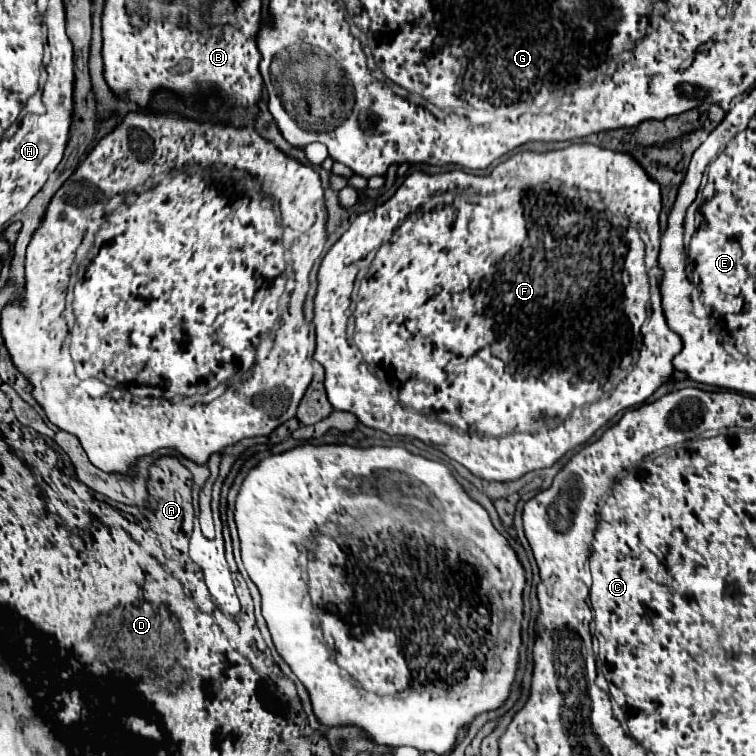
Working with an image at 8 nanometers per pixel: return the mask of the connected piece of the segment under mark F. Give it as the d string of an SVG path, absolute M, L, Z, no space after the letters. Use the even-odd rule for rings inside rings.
M580 143L580 145L570 145L570 147L566 147L566 149L560 149L560 151L556 151L556 150L551 150L551 151L548 151L548 152L542 152L542 153L539 153L539 152L534 152L534 151L530 151L530 150L528 150L528 151L525 151L525 152L524 152L524 151L523 151L523 152L519 152L519 153L517 153L517 154L515 154L515 155L513 155L513 156L511 156L511 157L510 157L510 158L509 158L509 159L507 159L507 160L506 160L506 161L504 161L504 162L502 162L502 163L500 163L500 164L499 164L499 165L497 165L497 166L496 166L496 167L495 167L495 168L494 168L494 169L493 169L493 170L492 170L492 172L491 172L491 173L490 173L490 174L488 174L488 176L475 176L475 175L473 175L473 174L466 174L466 173L465 173L465 172L463 172L463 171L462 171L462 170L453 170L453 171L449 171L449 172L443 172L443 173L438 173L438 174L434 174L434 175L426 175L426 173L420 173L420 171L414 171L414 173L412 173L412 175L410 175L410 177L408 177L408 179L406 179L406 181L404 181L404 183L402 183L402 185L400 185L400 187L398 187L398 191L396 191L396 193L394 193L394 195L392 195L392 197L390 197L390 199L388 199L388 201L386 201L386 203L382 203L382 205L378 205L378 207L374 207L374 209L370 209L370 211L366 211L366 213L362 213L362 215L358 215L358 217L356 217L356 219L354 219L354 223L352 223L352 225L350 225L350 229L348 229L348 231L346 231L346 233L344 233L344 235L342 235L342 237L340 237L340 239L338 239L338 241L336 241L336 243L334 243L334 247L332 247L332 249L330 249L330 251L328 251L328 253L326 253L326 257L324 257L324 259L322 259L322 265L320 265L320 271L318 271L318 293L316 293L316 299L314 299L314 327L316 327L316 353L314 353L314 359L316 359L316 361L318 361L318 363L322 363L322 365L324 365L324 369L326 369L326 381L324 381L324 385L326 385L326 393L328 393L328 401L330 401L330 403L332 403L332 407L334 407L334 409L340 409L340 411L350 411L350 413L354 413L354 415L356 415L356 417L358 417L358 421L360 421L360 423L362 423L362 425L366 425L366 427L372 427L372 429L380 429L380 431L384 431L384 433L388 433L388 435L414 435L414 437L418 437L418 439L422 439L422 441L424 441L424 443L430 443L430 445L436 445L436 447L438 447L438 449L440 449L440 451L444 451L444 453L446 453L446 455L448 455L448 457L450 457L450 459L454 459L454 461L458 461L458 463L462 463L462 465L464 465L464 467L468 467L468 469L470 469L470 471L472 471L472 473L474 473L474 475L476 475L476 477L482 477L482 479L486 479L486 481L514 481L514 479L518 479L518 477L522 477L522 475L524 475L524 473L528 473L528 471L534 471L534 469L544 469L544 467L552 467L552 465L554 465L554 463L556 463L556 461L558 461L558 459L560 459L560 457L562 457L562 455L564 455L564 453L566 453L566 451L570 451L570 449L574 449L574 447L576 447L576 445L580 445L580 443L586 443L586 441L588 441L588 439L590 439L590 437L592 437L592 435L594 435L594 431L598 431L598 429L600 429L600 427L602 427L602 425L606 425L606 423L608 423L608 421L610 421L610 419L612 419L612 417L614 417L614 415L616 415L616 413L618 413L618 411L622 411L622 409L628 409L628 407L634 407L634 405L640 405L640 403L644 403L644 399L648 399L648 397L650 397L650 395L652 395L652 393L654 393L654 391L656 391L656 389L658 389L658 387L660 387L660 385L662 385L662 383L664 383L664 381L666 381L666 377L668 377L668 375L670 375L670 373L672 373L672 371L674 371L674 367L672 367L672 359L674 359L674 355L676 355L676 353L678 353L678 351L680 351L680 349L682 349L682 341L680 341L680 337L678 337L678 335L676 335L676 333L674 333L674 331L670 331L670 329L668 329L668 325L667 325L667 323L666 323L666 320L665 320L665 318L664 318L664 314L663 314L663 309L662 309L662 299L661 299L661 293L660 293L660 289L659 289L659 288L660 288L660 286L659 286L659 283L660 283L660 280L661 280L661 275L662 275L662 270L660 270L660 268L659 268L659 267L658 267L658 265L657 265L657 260L658 260L658 255L659 255L659 251L660 251L660 237L661 237L661 231L660 231L660 226L659 226L659 216L660 216L660 213L661 213L661 210L662 210L662 197L661 197L661 190L660 190L660 187L658 187L658 183L656 183L656 181L652 181L652 179L650 179L650 177L648 177L648 175L646 175L646 171L644 171L644 169L642 169L642 167L640 167L640 165L638 165L638 161L634 161L634 159L632 159L632 155L626 155L626 153L614 153L614 151L608 151L608 149L602 149L602 147L596 147L596 145L590 145L590 143L584 143L584 149L582 149L582 143ZM528 191L532 191L532 192L534 192L534 193L538 193L538 194L539 194L539 196L540 196L540 197L538 197L538 198L537 198L537 199L532 199L532 198L531 198L531 197L530 197L530 198L527 198L527 199L524 199L524 197L526 197L526 195L530 195L530 193L528 193ZM591 191L594 191L594 193L598 193L598 195L600 195L600 197L602 197L602 201L604 201L604 205L605 205L605 211L602 211L602 209L600 209L600 207L594 207L594 203L590 203L590 195L592 195L592 193L591 193ZM564 198L566 198L566 199L567 199L567 200L569 200L569 201L574 201L574 200L576 200L576 198L579 198L579 201L580 201L580 200L582 200L582 201L583 201L583 202L584 202L584 200L585 200L585 202L587 202L587 203L586 203L586 206L587 206L587 205L588 205L588 207L584 207L584 211L582 211L582 209L580 209L580 211L576 211L576 209L574 209L574 205L575 205L575 204L573 204L573 205L570 205L570 209L568 209L568 201L566 201L566 199L564 199ZM615 216L622 216L622 217L628 217L628 221L630 221L630 225L634 225L634 227L636 227L636 229L638 229L638 231L643 231L643 232L646 232L646 234L647 234L647 235L648 235L648 237L649 237L649 242L648 242L648 243L647 243L647 244L645 244L645 245L646 245L646 251L644 251L644 243L642 243L642 239L640 239L640 233L638 233L638 231L636 231L636 229L630 229L630 227L628 227L628 221L626 221L626 219L622 219L622 217L615 217ZM552 233L554 233L554 273L552 273ZM566 237L570 237L570 245L564 245L564 239L566 239ZM516 255L522 255L522 259L518 259L518 263L514 263L514 257L516 257ZM362 263L364 263L364 265L366 265L366 263L370 263L370 269L368 269L368 273L366 273L366 279L362 279L362 283L360 283L360 291L358 291L358 299L356 299L356 307L354 307L354 315L356 315L356 329L354 329L354 337L352 337L352 341L342 341L342 335L346 335L346 323L348 323L348 319L350 319L350 303L352 303L352 287L354 287L354 281L356 281L356 277L358 277L358 273L360 273L360 269L362 269ZM648 299L650 299L650 300L651 300L651 301L650 301L650 302L658 302L658 313L655 313L655 312L652 312L652 311L650 311L650 309L648 309ZM636 351L638 351L638 361L636 361L636 363L634 363L634 365L632 365L632 369L630 369L630 371L628 371L628 373L626 373L626 377L624 377L624 379L620 379L620 373L622 373L622 367L620 367L620 363L622 363L622 359L626 359L626 357L630 357L630 355L636 355ZM380 367L382 367L382 369L384 369L384 371L390 371L390 375L392 375L392 379L394 379L394 381L396 381L396 383L394 383L394 385L396 385L396 391L398 391L398 397L396 397L396 391L394 391L394 389L392 389L392 387L388 387L388 383L386 383L386 379L382 379L382 375L380 375ZM506 435L508 435L508 445L502 445L502 443L498 443L498 441L496 441L496 439L500 439L500 441L502 441L502 439L506 439Z

